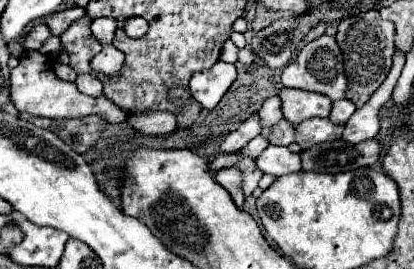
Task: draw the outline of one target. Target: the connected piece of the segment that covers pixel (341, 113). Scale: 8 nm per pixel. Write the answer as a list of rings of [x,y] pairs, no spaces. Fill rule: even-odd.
[[[336,100],[332,106],[332,112],[330,112],[330,118],[336,124],[346,124],[348,118],[354,114],[354,110],[356,110],[356,106],[350,100]]]

